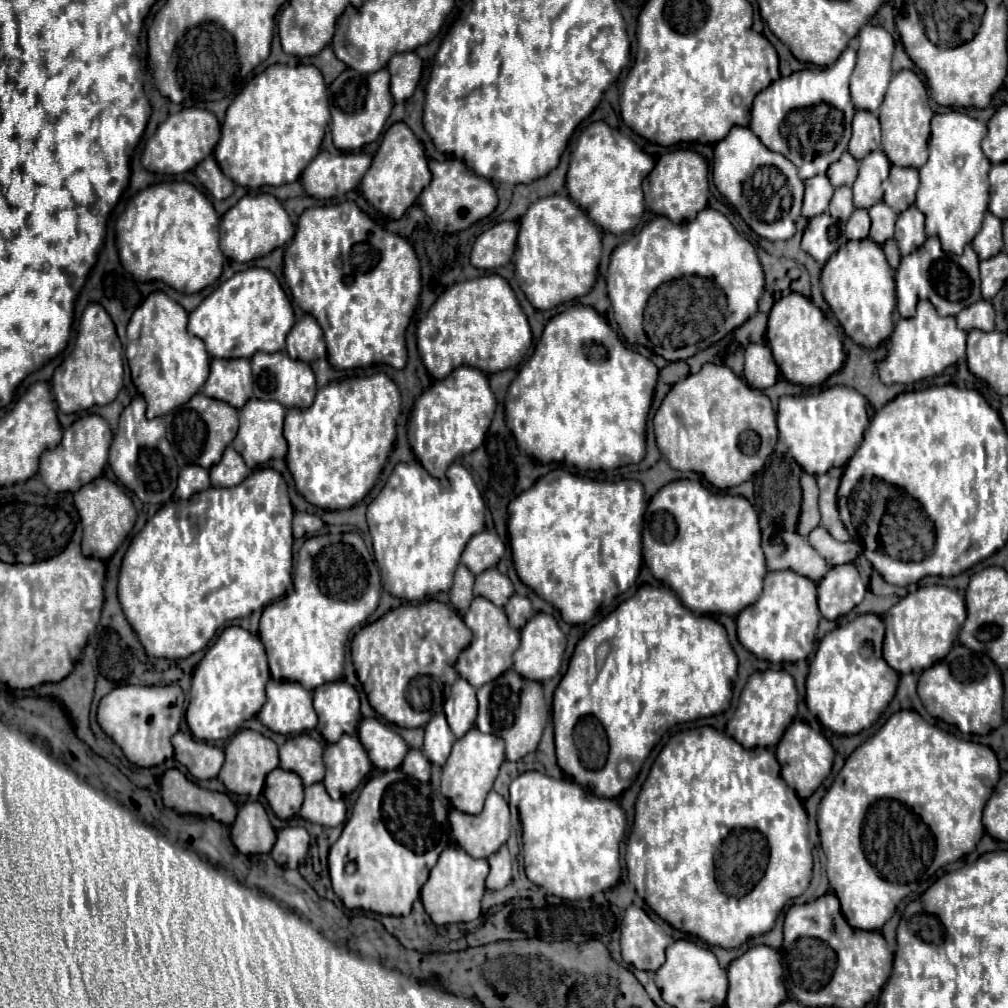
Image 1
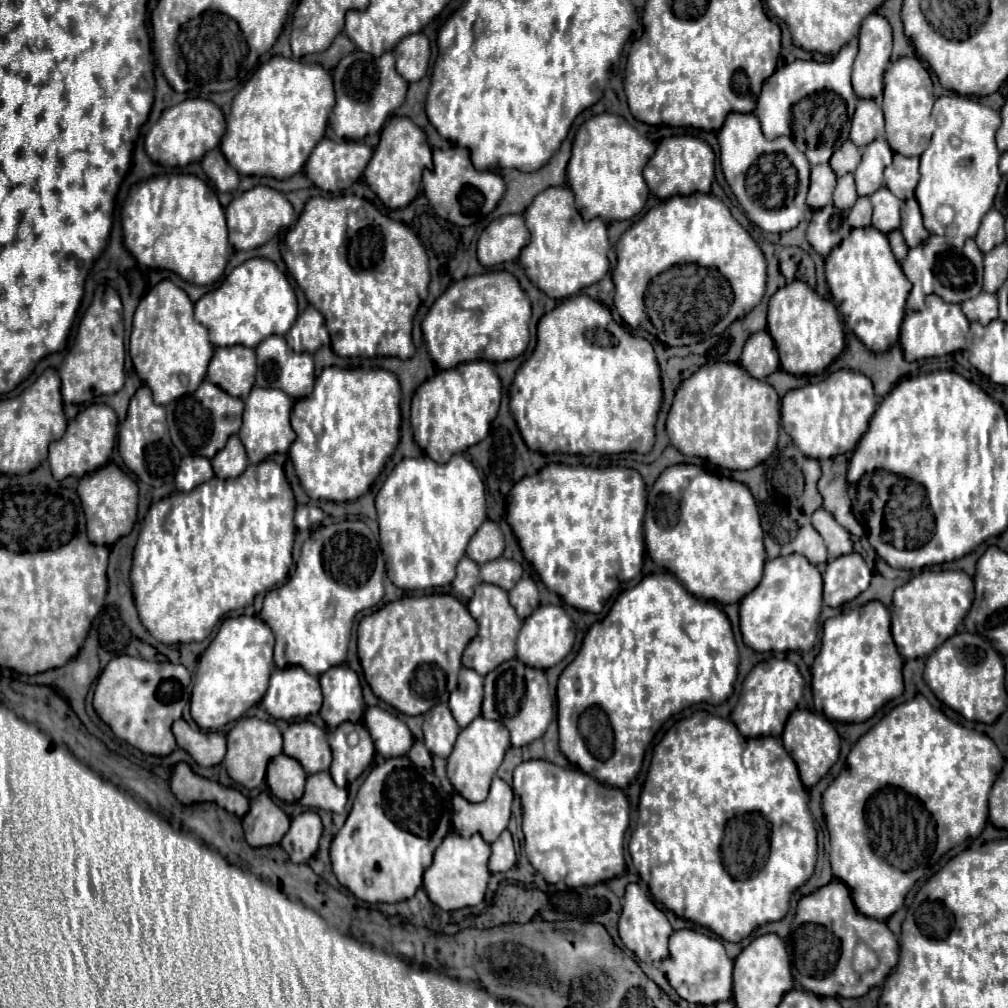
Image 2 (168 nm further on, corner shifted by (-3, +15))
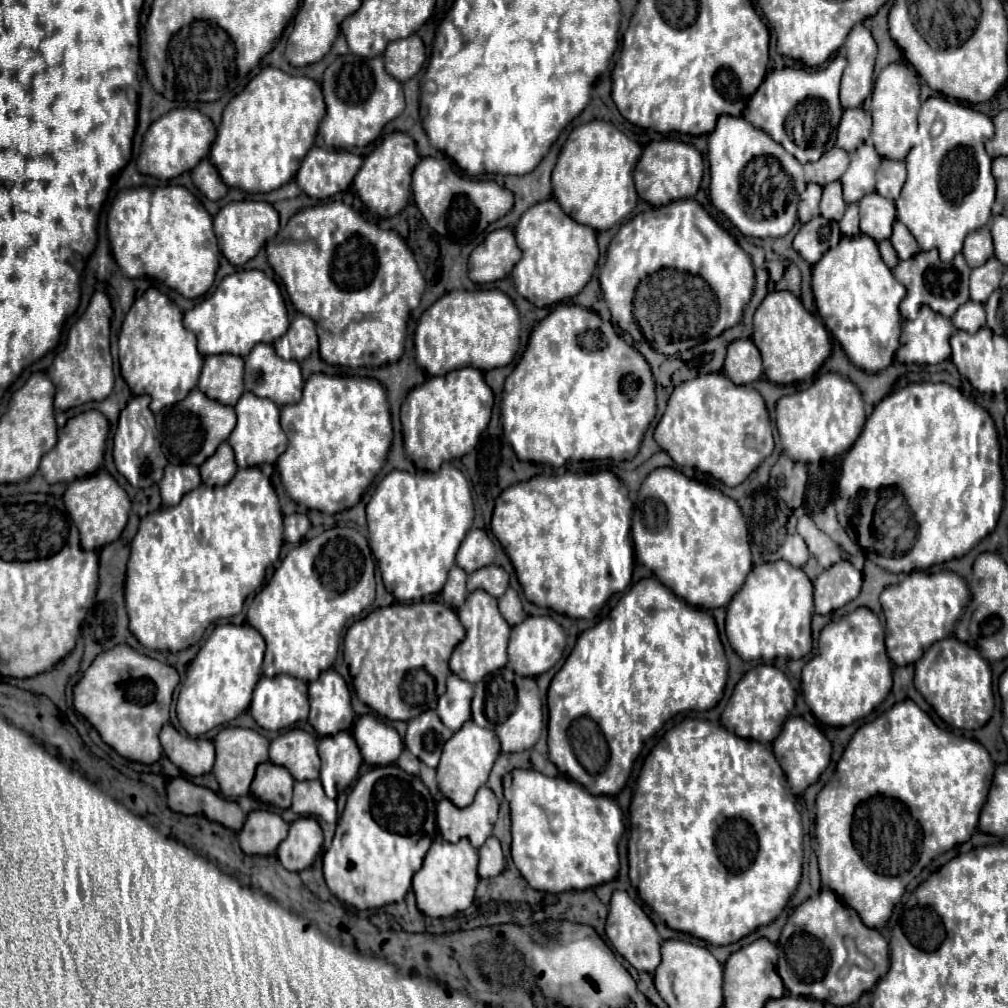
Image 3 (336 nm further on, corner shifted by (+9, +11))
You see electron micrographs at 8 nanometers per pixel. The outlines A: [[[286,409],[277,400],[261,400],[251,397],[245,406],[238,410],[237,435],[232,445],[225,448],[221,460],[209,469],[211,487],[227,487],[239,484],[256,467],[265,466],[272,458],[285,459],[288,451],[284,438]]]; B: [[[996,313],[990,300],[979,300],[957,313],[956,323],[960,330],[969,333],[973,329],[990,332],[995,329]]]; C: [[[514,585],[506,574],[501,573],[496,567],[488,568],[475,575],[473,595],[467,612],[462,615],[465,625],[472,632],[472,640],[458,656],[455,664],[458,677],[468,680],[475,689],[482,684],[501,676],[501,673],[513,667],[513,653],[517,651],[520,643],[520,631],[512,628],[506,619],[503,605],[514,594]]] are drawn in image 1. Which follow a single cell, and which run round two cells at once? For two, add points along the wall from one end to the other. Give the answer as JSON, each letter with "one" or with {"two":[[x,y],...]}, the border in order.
{"A":{"two":[[232,444],[241,457],[250,470]]},"B":"one","C":{"two":[[474,597],[480,595],[497,606],[502,607]]}}

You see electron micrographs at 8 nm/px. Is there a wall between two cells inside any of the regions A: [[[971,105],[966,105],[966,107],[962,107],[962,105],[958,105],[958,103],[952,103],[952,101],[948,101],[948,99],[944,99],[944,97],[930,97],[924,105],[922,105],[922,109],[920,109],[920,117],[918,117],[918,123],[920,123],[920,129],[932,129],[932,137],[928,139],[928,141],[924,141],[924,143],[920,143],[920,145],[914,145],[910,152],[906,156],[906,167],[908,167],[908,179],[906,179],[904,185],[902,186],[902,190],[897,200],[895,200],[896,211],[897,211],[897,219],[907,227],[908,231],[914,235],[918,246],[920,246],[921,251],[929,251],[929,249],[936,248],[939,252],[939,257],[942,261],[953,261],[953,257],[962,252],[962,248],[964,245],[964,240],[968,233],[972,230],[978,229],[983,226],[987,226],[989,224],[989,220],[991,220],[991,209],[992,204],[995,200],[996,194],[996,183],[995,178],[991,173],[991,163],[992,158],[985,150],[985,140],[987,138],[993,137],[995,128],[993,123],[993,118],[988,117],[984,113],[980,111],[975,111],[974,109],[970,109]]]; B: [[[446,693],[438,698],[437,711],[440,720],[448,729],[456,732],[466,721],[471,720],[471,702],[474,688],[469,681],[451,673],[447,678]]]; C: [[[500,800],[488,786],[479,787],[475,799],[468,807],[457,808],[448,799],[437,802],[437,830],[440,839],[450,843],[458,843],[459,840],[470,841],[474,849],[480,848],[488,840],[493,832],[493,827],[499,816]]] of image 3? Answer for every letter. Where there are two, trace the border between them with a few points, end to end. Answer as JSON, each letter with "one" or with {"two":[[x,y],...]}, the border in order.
{"A":"one","B":"one","C":"one"}

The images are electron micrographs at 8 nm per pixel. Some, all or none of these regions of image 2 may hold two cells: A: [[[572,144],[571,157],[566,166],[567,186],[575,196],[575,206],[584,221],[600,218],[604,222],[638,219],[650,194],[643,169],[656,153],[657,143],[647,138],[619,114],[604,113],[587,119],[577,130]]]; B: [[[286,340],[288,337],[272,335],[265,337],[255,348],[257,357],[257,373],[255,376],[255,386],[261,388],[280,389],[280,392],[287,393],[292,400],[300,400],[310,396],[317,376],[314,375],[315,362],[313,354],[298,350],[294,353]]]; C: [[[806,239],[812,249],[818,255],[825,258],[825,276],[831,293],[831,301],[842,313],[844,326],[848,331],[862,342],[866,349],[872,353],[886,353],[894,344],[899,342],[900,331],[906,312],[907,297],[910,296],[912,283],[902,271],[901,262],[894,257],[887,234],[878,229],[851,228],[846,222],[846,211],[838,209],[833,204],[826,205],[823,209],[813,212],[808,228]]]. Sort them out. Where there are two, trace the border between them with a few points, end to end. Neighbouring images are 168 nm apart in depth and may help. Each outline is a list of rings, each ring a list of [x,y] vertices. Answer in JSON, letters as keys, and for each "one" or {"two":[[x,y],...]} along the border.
{"A":"one","B":"one","C":{"two":[[851,228],[848,235],[838,246],[824,257]]}}

